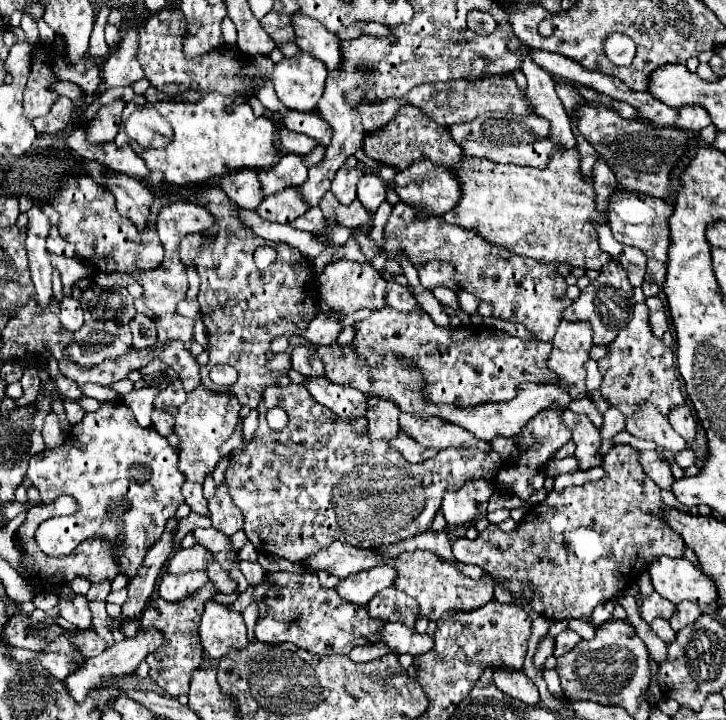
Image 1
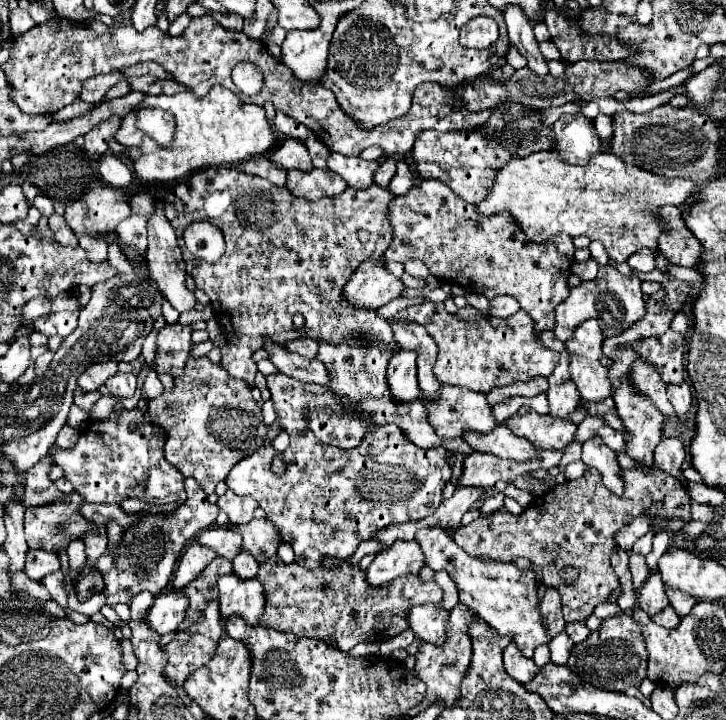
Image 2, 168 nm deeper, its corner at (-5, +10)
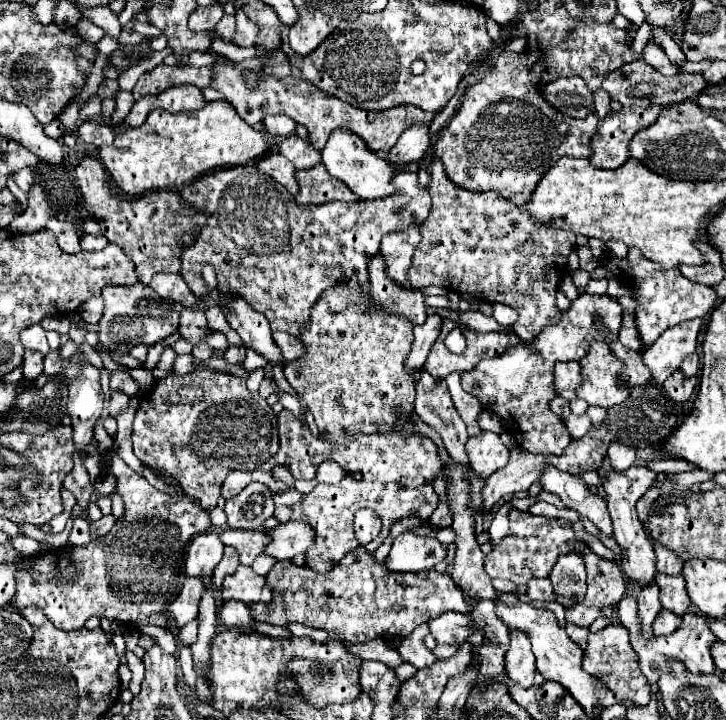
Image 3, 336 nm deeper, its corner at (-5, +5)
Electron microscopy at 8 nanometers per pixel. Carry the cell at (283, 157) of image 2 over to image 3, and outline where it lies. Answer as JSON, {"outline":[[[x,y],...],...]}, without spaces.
{"outline":[[[290,135],[280,143],[280,155],[292,161],[296,169],[312,169],[320,163],[320,151],[304,143],[298,135]]]}

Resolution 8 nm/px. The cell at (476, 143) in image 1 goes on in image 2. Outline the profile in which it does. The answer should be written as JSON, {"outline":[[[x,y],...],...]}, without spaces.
{"outline":[[[562,116],[554,124],[554,132],[554,150],[558,150],[560,158],[568,164],[586,166],[594,154],[612,150],[612,138],[602,140],[596,134],[594,120],[586,116]]]}

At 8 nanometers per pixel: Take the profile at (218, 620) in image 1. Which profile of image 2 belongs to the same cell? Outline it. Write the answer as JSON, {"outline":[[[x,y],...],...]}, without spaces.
{"outline":[[[236,574],[218,578],[220,588],[220,612],[224,618],[234,614],[242,616],[248,624],[256,624],[266,604],[264,588],[256,578],[242,580]]]}

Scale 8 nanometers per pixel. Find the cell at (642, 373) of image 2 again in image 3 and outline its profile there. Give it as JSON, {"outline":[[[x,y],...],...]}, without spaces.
{"outline":[[[690,319],[666,329],[656,339],[656,343],[642,355],[642,361],[650,369],[652,381],[658,387],[662,387],[662,383],[674,373],[674,369],[678,369],[686,353],[696,351],[700,325],[702,319]]]}

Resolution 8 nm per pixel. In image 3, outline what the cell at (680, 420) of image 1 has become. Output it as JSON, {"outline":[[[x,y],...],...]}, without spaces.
{"outline":[[[674,373],[674,375],[670,375],[670,377],[664,381],[664,391],[668,393],[668,397],[670,397],[674,403],[686,403],[686,401],[692,397],[692,393],[694,393],[696,383],[698,383],[696,377],[684,379],[680,373]]]}

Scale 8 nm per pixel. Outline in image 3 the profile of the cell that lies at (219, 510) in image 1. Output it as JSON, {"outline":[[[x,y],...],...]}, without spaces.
{"outline":[[[250,483],[238,495],[226,501],[224,507],[230,529],[262,531],[264,519],[272,517],[274,503],[270,489],[264,483]]]}

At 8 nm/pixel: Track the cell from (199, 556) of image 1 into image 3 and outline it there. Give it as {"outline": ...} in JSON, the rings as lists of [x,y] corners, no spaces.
{"outline":[[[226,529],[226,531],[220,533],[220,541],[238,551],[242,565],[252,565],[252,561],[266,547],[266,535],[262,535],[260,531],[232,531],[232,529]]]}

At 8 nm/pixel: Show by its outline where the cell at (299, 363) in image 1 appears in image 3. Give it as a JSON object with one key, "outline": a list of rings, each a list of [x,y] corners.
{"outline":[[[274,333],[272,337],[276,345],[282,349],[282,357],[286,357],[286,361],[298,361],[300,357],[304,357],[306,347],[298,339],[290,337],[288,333]]]}

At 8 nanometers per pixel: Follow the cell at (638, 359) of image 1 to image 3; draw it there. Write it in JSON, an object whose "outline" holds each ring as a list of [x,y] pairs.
{"outline":[[[692,353],[692,355],[686,355],[684,361],[680,363],[680,369],[678,369],[684,377],[694,377],[698,373],[698,355]]]}

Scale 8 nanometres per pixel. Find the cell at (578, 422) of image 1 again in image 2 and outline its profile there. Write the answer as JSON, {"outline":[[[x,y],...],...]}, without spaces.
{"outline":[[[590,438],[588,442],[584,442],[582,448],[582,462],[586,466],[596,468],[602,474],[602,482],[604,486],[614,492],[616,496],[622,496],[624,492],[624,480],[622,480],[622,468],[618,464],[616,452],[612,448],[608,448],[602,438]]]}

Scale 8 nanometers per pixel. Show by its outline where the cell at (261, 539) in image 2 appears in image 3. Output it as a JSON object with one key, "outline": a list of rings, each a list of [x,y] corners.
{"outline":[[[302,521],[284,523],[272,529],[262,531],[266,537],[270,537],[270,543],[264,549],[264,555],[270,555],[274,559],[292,559],[298,553],[304,553],[310,547],[310,541],[314,537],[314,531],[310,525]]]}

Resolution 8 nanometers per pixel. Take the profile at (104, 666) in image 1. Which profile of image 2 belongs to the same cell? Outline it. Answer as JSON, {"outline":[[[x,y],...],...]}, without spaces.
{"outline":[[[170,588],[154,598],[154,606],[148,612],[148,624],[152,630],[156,630],[160,636],[168,632],[176,632],[180,622],[186,616],[188,600],[182,596],[180,590]]]}

